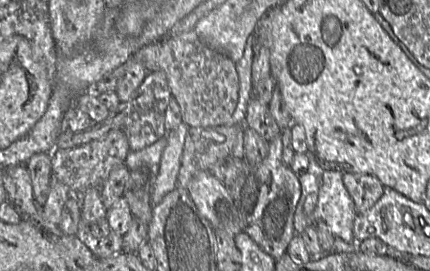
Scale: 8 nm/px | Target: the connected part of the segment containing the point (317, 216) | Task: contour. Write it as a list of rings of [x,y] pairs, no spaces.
[[[310,162],[307,172],[298,177],[301,198],[316,193],[317,202],[311,214],[313,224],[324,221],[335,237],[353,242],[353,224],[357,214],[354,203],[343,183],[343,173],[320,168]]]

